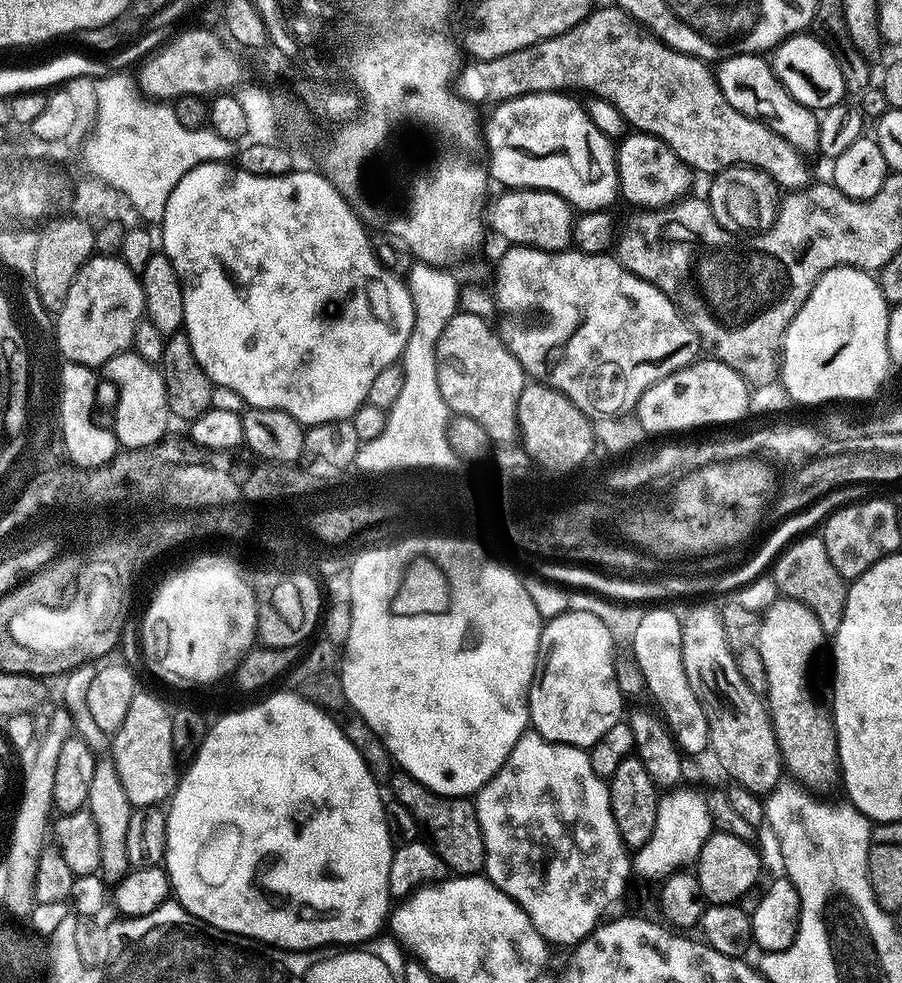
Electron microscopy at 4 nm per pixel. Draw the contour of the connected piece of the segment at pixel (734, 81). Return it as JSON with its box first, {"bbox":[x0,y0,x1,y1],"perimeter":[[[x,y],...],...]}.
{"bbox":[714,55,819,154],"perimeter":[[[763,55],[731,56],[719,61],[714,71],[717,86],[722,94],[726,94],[726,102],[730,102],[734,110],[746,114],[751,120],[760,120],[767,128],[774,130],[774,134],[790,142],[790,146],[794,146],[801,154],[815,153],[819,149],[817,113],[792,97],[790,90],[782,86],[771,63]]]}

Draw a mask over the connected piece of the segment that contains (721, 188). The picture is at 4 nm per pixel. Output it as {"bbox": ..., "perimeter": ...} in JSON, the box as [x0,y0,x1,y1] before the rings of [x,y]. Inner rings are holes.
{"bbox":[706,166,782,234],"perimeter":[[[737,166],[715,173],[711,177],[706,199],[714,218],[726,230],[737,234],[765,232],[776,220],[782,199],[782,189],[770,174],[757,168]]]}

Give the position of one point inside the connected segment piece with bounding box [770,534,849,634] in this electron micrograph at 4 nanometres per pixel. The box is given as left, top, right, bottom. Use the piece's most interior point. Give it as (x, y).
(803, 571)

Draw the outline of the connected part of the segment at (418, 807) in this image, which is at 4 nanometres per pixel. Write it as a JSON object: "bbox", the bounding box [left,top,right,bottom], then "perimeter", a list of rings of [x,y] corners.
{"bbox":[390,770,484,876],"perimeter":[[[396,770],[390,781],[391,799],[397,800],[420,823],[420,831],[427,843],[442,858],[449,873],[456,876],[475,876],[484,872],[484,839],[478,822],[475,803],[463,796],[443,796],[431,792],[425,784],[420,784],[408,772]]]}

